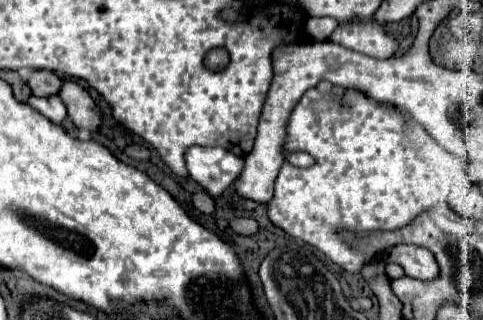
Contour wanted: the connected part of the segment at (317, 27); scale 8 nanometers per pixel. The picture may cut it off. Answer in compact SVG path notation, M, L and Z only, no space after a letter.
M308 18L304 24L304 34L310 40L328 40L336 28L338 22L334 18Z

